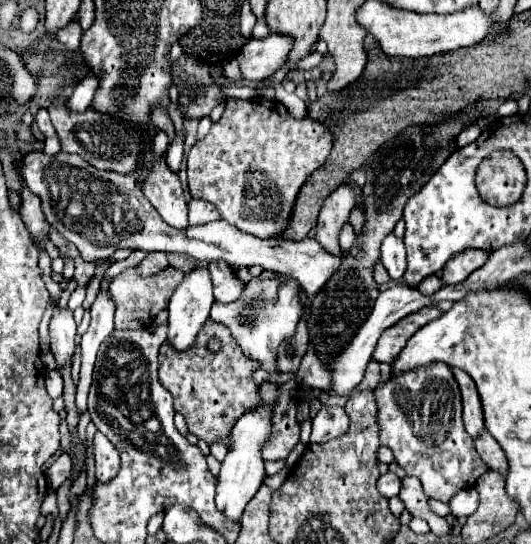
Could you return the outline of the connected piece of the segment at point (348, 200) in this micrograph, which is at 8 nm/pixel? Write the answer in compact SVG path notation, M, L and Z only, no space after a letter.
M346 180L342 186L338 186L326 200L322 202L318 224L316 224L316 240L332 254L340 254L340 244L338 244L338 232L342 224L348 222L348 216L354 208L364 210L364 200L362 196L356 194L356 190L350 186Z

